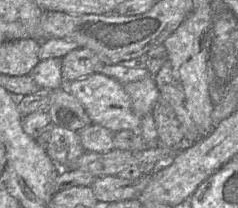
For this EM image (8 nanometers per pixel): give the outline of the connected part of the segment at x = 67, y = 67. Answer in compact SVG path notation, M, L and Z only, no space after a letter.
M78 48L62 58L62 77L65 83L70 83L93 73L98 73L104 66L91 49Z

